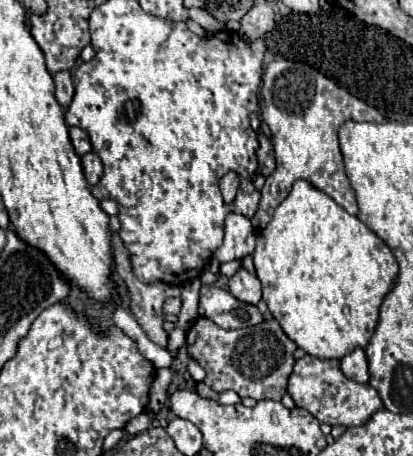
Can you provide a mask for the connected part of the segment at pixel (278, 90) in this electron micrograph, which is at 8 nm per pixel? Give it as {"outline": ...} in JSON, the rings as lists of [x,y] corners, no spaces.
{"outline":[[[273,59],[263,73],[261,87],[261,117],[271,129],[271,143],[275,149],[275,171],[265,179],[257,213],[251,217],[255,231],[261,231],[273,217],[277,205],[289,195],[293,181],[305,179],[319,191],[327,193],[347,213],[357,215],[355,191],[345,175],[343,157],[339,151],[337,131],[341,123],[353,121],[385,121],[385,115],[365,101],[353,97],[349,91],[335,85],[309,65],[287,59]]]}

